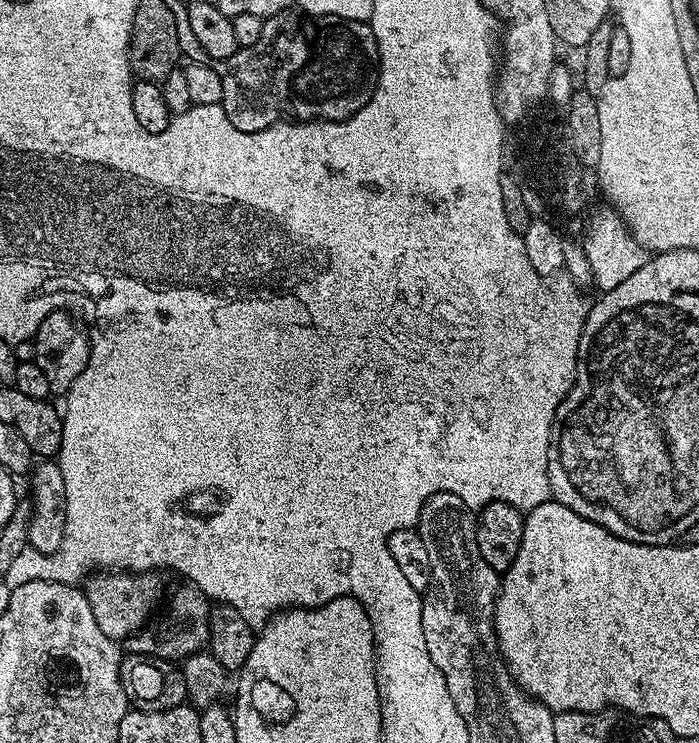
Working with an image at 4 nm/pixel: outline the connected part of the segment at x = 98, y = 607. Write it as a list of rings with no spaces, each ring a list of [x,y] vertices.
[[[100,570],[87,577],[87,584],[86,595],[98,628],[129,653],[180,662],[209,643],[210,601],[179,572]]]

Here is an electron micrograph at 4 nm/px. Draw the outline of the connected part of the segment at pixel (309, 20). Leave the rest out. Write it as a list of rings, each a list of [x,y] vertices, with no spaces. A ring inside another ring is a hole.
[[[296,10],[279,12],[273,16],[267,17],[262,26],[262,34],[258,42],[249,48],[240,48],[232,55],[232,59],[225,60],[215,65],[216,72],[222,78],[222,107],[225,115],[230,118],[230,122],[239,132],[262,132],[265,131],[273,122],[281,118],[295,118],[297,121],[305,120],[349,120],[355,112],[362,110],[366,106],[368,97],[372,95],[374,87],[373,71],[374,61],[377,59],[376,39],[372,33],[371,23],[362,20],[337,20],[329,22],[324,18],[313,18],[307,14],[301,14]]]

